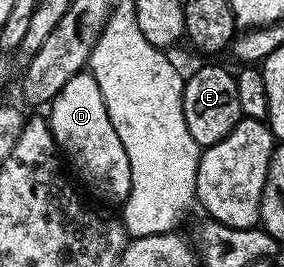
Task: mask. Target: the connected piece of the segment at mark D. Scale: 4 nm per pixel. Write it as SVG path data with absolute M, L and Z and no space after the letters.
M83 72L72 76L72 80L68 80L49 103L49 110L48 121L54 142L65 161L74 165L83 184L102 202L125 202L132 188L128 152L124 152L116 128L112 128L112 120L108 120L108 108L104 108L104 96L100 96L100 84L96 84L94 75Z

